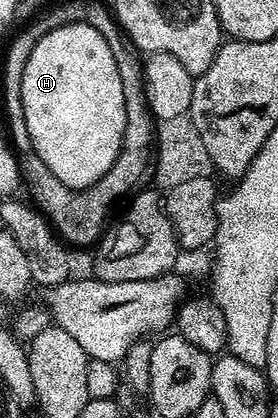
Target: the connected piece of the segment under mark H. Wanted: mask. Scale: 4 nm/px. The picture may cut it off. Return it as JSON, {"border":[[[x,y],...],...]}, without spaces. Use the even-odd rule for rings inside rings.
{"border":[[[71,23],[60,24],[55,30],[51,30],[47,34],[43,34],[43,38],[39,38],[35,42],[35,46],[31,50],[31,58],[27,58],[27,62],[23,66],[22,78],[22,106],[23,118],[26,119],[27,132],[30,135],[30,142],[32,144],[32,151],[37,153],[39,158],[47,164],[48,169],[63,182],[65,187],[74,189],[88,188],[93,183],[97,183],[110,170],[112,164],[115,162],[120,153],[121,143],[123,142],[124,134],[124,98],[122,81],[119,76],[119,69],[116,66],[116,58],[111,54],[111,48],[103,35],[98,32],[95,26],[87,23]]]}

